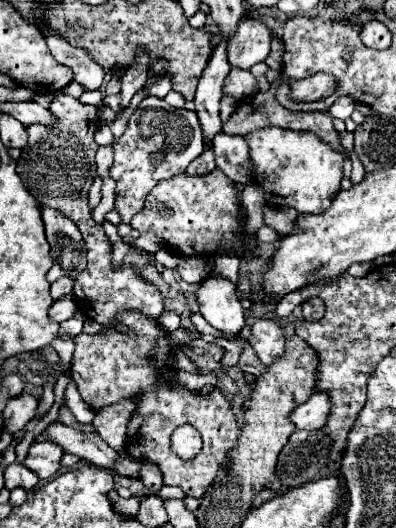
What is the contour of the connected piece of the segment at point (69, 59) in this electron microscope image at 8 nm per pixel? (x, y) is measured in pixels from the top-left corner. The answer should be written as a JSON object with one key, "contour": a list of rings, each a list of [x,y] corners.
{"contour":[[[46,28],[46,40],[50,54],[60,62],[74,70],[74,80],[82,84],[86,90],[98,90],[102,86],[104,70],[102,66],[92,60],[90,52],[86,48],[76,48],[64,36],[60,36],[56,30]]]}

